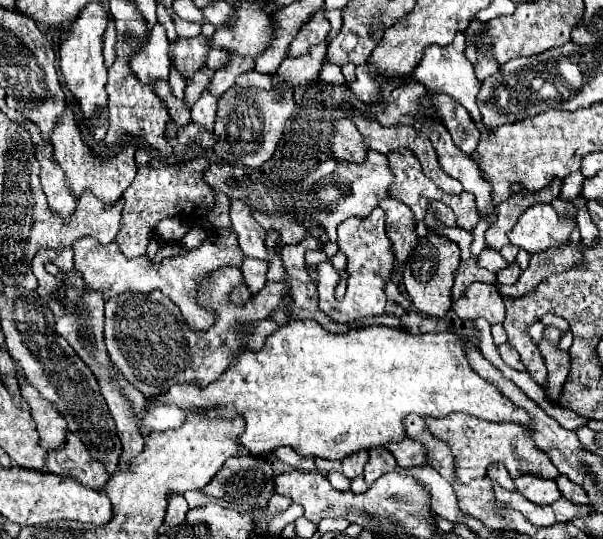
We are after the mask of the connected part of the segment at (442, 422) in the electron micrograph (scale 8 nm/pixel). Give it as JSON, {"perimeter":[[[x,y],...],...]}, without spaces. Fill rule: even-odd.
{"perimeter":[[[455,413],[447,419],[425,419],[431,427],[431,433],[437,439],[449,443],[451,451],[455,451],[455,459],[459,459],[459,479],[461,483],[469,483],[475,477],[485,477],[489,465],[503,463],[511,477],[519,475],[539,475],[543,479],[559,479],[557,467],[551,463],[549,455],[533,443],[531,433],[517,423],[487,423],[485,419],[475,419],[467,413]]]}

